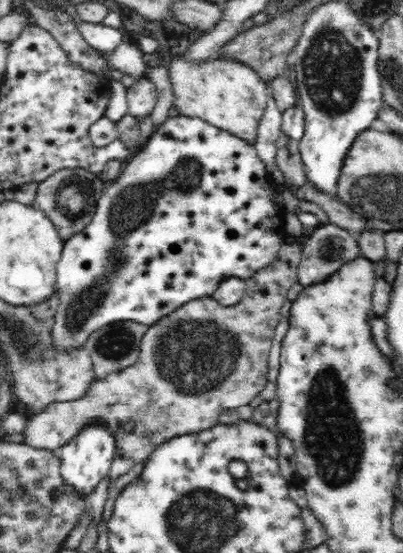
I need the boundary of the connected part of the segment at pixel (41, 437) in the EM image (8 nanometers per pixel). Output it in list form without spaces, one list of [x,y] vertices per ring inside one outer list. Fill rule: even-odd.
[[[299,237],[292,241],[286,239],[274,261],[245,280],[245,297],[238,303],[226,307],[212,296],[204,296],[189,301],[168,316],[162,317],[162,321],[158,320],[158,325],[148,326],[142,337],[140,355],[132,370],[124,368],[120,372],[109,373],[104,379],[96,378],[84,397],[50,404],[42,413],[34,414],[34,417],[28,419],[23,431],[25,443],[36,449],[58,449],[74,439],[87,423],[102,422],[116,432],[117,452],[107,475],[110,485],[117,477],[128,473],[134,465],[146,461],[153,449],[170,438],[214,427],[220,423],[219,417],[225,410],[249,405],[268,382],[268,356],[273,345],[272,338],[280,323],[280,309],[288,290],[298,281],[297,267],[303,256],[302,252]]]

